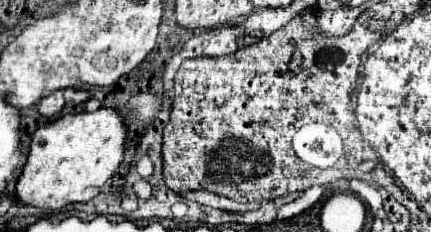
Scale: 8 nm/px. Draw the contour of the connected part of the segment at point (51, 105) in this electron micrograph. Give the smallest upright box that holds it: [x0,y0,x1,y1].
[38,91,66,117]

